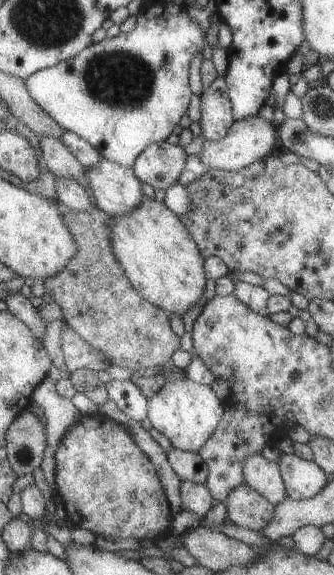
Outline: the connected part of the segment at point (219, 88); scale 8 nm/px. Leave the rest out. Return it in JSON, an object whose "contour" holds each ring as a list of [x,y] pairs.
{"contour":[[[220,76],[200,97],[202,134],[211,142],[226,139],[236,122],[227,87],[224,76]]]}

